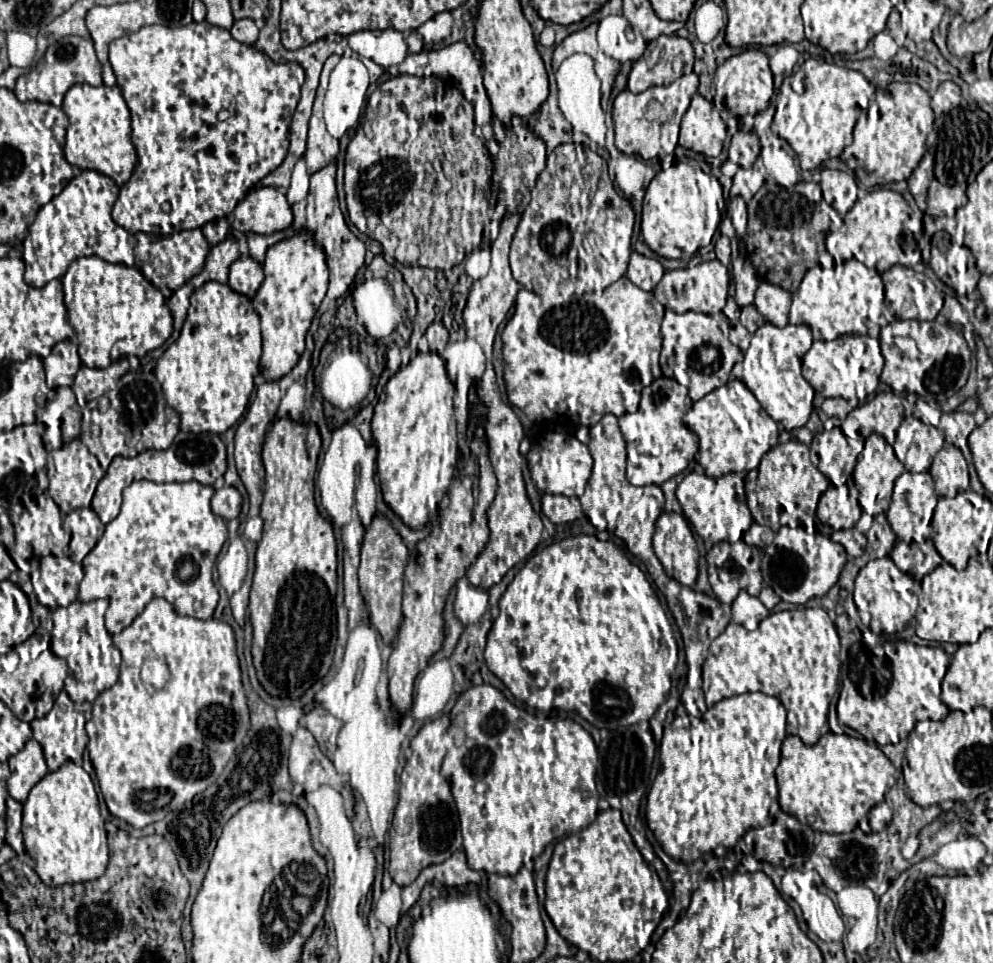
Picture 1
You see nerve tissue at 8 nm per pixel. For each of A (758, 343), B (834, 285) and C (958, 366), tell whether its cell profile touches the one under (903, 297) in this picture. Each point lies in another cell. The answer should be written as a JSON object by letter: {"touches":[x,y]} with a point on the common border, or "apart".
{"A":"apart","B":{"touches":[885,299]},"C":{"touches":[917,319]}}

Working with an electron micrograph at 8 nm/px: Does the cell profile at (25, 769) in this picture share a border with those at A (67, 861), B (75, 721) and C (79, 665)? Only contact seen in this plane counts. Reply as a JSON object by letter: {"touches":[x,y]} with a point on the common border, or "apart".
{"A":{"touches":[35,785]},"B":{"touches":[43,752]},"C":"apart"}

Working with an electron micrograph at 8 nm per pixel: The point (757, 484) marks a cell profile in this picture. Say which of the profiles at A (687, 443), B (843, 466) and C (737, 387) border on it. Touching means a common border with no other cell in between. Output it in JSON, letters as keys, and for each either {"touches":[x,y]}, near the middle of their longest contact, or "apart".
{"A":"apart","B":{"touches":[824,475]},"C":{"touches":[762,457]}}

